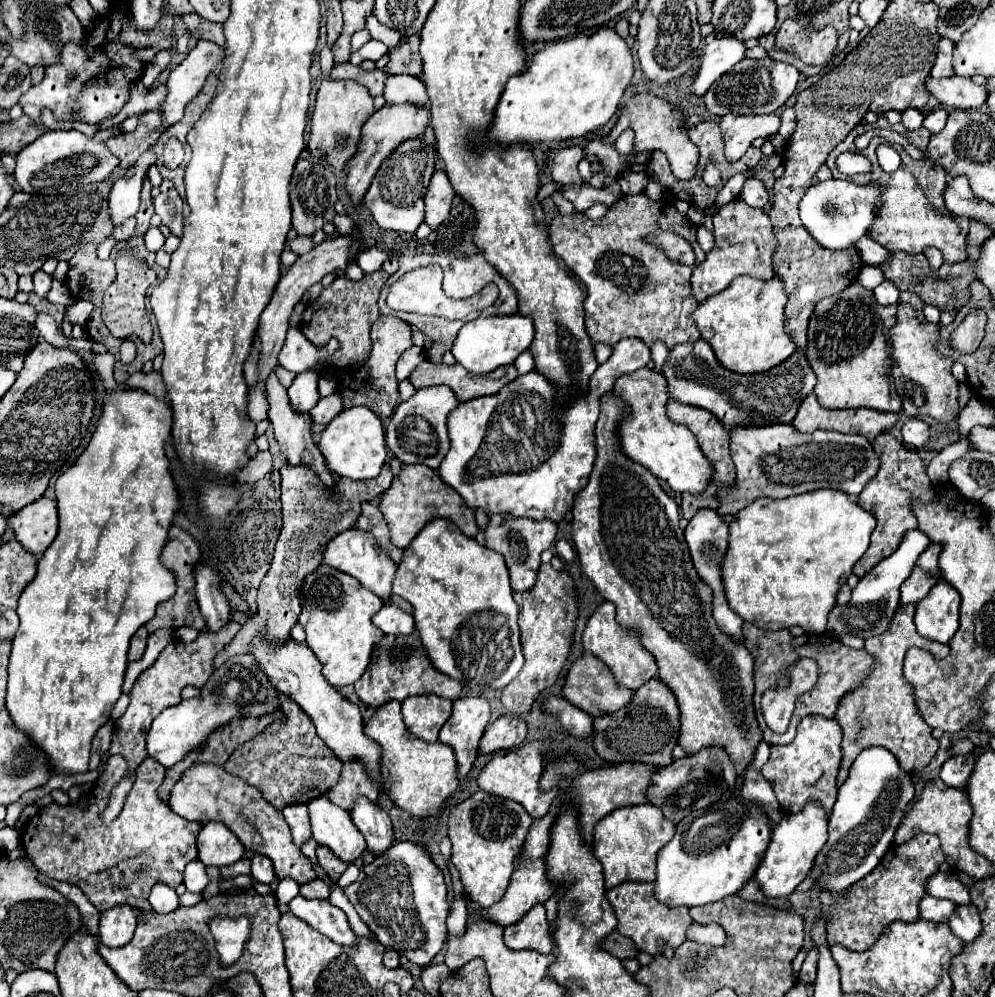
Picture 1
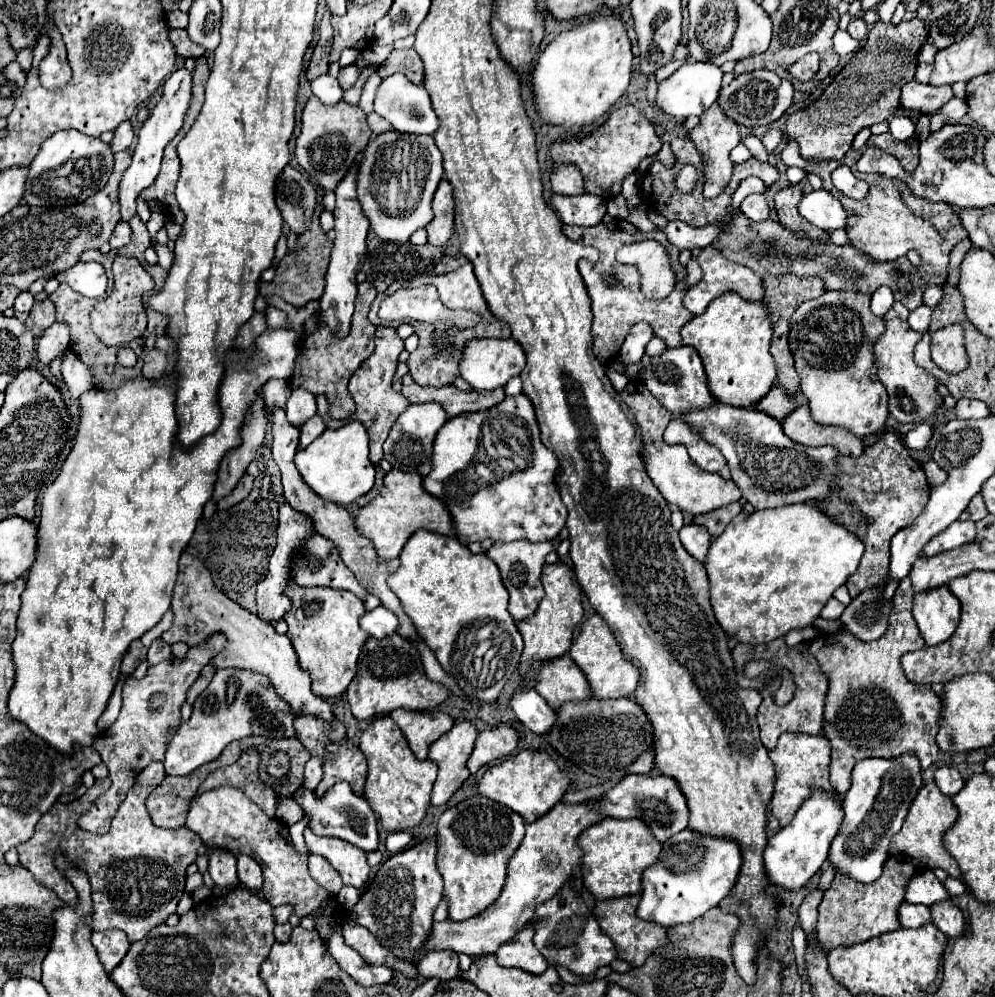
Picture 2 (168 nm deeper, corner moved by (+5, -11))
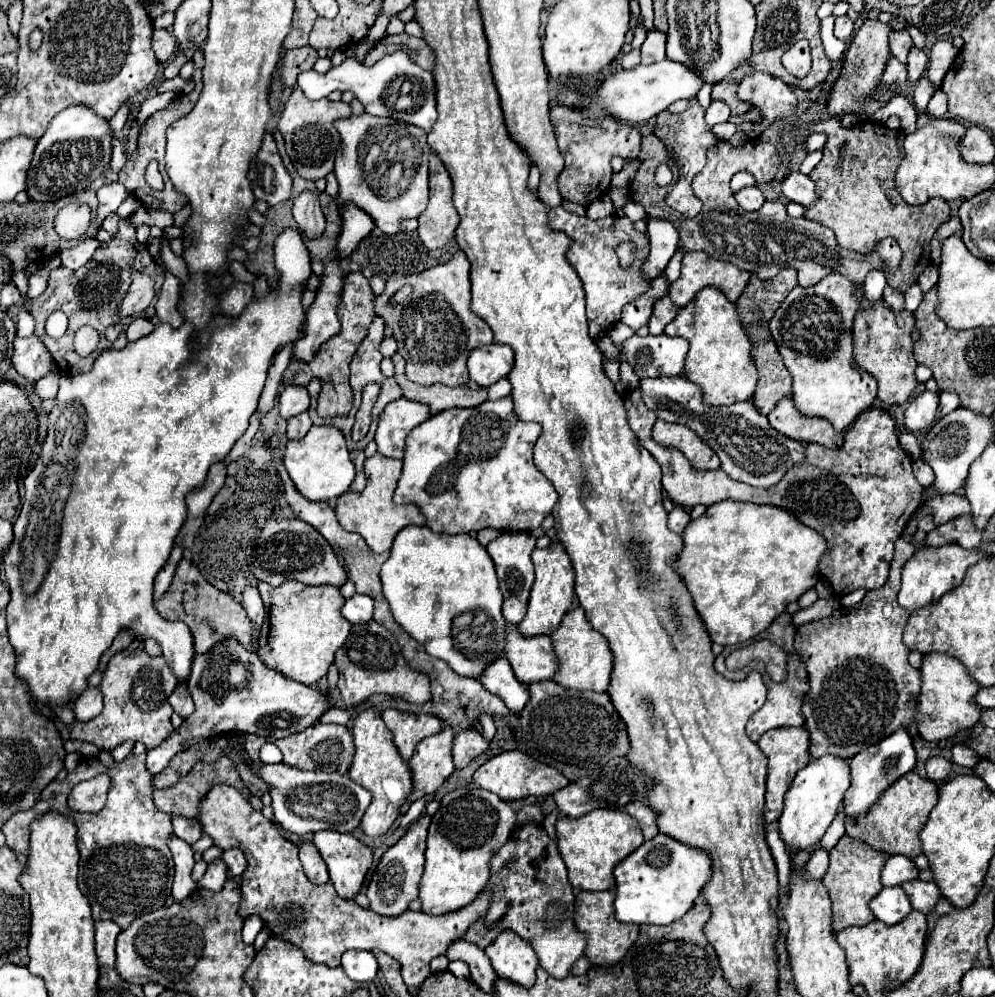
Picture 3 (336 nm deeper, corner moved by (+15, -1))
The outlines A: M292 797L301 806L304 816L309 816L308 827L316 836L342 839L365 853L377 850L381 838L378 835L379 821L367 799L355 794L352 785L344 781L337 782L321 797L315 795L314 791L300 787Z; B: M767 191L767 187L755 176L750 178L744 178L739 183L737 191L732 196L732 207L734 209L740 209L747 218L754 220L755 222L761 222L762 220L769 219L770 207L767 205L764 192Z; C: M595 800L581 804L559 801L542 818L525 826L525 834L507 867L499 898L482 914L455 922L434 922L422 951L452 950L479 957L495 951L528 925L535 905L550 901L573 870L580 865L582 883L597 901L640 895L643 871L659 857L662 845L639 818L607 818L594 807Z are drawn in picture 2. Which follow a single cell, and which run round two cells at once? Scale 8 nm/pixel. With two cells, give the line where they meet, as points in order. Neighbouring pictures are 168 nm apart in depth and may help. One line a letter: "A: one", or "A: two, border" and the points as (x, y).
A: one
B: two, border (763, 194), (760, 192), (751, 193), (739, 205), (740, 208)
C: two, border (603, 817), (586, 827), (576, 838), (576, 844), (582, 853), (580, 864)

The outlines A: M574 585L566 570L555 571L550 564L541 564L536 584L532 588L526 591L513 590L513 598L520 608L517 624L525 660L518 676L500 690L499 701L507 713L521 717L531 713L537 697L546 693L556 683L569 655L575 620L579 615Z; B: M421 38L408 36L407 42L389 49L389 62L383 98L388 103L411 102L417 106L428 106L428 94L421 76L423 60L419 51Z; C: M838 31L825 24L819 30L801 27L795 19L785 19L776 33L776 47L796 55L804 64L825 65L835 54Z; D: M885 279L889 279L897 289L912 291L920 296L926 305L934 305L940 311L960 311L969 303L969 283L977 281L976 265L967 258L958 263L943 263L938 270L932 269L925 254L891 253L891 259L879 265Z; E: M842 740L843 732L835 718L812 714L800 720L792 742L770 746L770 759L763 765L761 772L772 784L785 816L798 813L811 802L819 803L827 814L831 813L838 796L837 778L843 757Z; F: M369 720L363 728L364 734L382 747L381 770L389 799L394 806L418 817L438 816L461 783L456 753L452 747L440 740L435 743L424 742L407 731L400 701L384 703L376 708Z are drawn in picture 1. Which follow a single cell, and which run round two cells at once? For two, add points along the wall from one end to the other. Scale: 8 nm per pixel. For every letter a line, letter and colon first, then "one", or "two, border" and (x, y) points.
A: one
B: two, border (390, 75), (392, 73), (404, 73), (420, 78)
C: one
D: one
E: one
F: one

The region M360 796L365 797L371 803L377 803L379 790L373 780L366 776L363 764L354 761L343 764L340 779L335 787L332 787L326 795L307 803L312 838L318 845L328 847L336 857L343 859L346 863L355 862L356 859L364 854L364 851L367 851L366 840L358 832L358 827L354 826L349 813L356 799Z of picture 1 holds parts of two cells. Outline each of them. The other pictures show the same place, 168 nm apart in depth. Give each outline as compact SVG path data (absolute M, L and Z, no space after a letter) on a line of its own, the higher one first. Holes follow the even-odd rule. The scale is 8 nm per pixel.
M361 762L344 763L337 785L326 793L328 799L345 811L352 810L358 797L363 796L371 803L377 803L379 790L373 780L366 776Z
M327 795L307 803L312 838L332 850L346 863L355 862L367 851L366 840L354 826L349 811L336 806Z

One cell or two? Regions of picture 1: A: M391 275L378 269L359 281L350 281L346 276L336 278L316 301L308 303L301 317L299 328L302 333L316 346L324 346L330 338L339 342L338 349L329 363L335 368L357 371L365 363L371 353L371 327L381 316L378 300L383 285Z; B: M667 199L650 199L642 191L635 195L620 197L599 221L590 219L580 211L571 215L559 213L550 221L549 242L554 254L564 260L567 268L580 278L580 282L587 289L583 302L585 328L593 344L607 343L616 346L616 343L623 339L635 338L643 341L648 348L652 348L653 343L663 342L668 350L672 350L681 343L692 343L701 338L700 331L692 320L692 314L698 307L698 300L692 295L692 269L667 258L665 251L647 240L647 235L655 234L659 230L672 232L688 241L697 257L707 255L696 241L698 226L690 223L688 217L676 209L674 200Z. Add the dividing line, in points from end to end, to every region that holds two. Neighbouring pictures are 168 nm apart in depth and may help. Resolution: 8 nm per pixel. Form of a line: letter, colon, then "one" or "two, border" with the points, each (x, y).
A: one
B: one

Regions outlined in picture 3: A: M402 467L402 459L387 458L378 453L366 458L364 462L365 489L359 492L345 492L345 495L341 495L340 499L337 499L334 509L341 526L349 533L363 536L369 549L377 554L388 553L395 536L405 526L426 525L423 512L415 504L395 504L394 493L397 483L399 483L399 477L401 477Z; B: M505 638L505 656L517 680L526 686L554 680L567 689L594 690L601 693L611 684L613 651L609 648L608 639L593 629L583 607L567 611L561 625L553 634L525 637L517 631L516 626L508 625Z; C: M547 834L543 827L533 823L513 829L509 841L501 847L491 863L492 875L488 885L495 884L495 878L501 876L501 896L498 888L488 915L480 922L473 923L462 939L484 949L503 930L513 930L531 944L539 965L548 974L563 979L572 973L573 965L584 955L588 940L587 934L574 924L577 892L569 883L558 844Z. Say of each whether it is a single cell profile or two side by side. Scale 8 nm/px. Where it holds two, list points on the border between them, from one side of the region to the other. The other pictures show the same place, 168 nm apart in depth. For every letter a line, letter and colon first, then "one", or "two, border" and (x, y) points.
A: one
B: two, border (550, 635), (558, 662), (558, 670), (554, 679)
C: one

